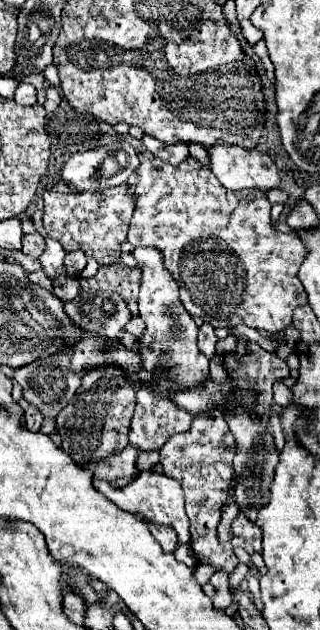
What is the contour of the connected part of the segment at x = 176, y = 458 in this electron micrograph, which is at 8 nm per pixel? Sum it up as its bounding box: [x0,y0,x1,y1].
[160,418,238,610]

